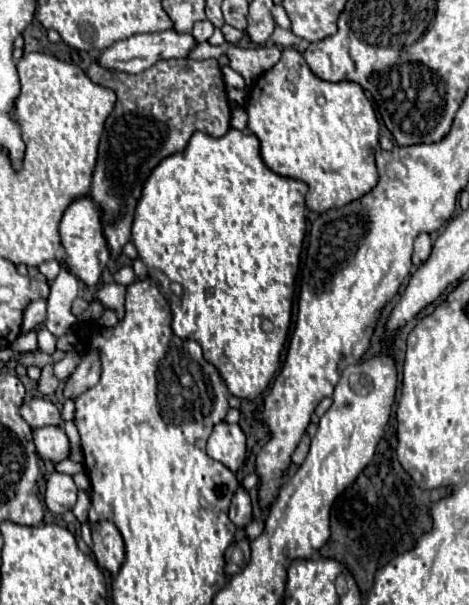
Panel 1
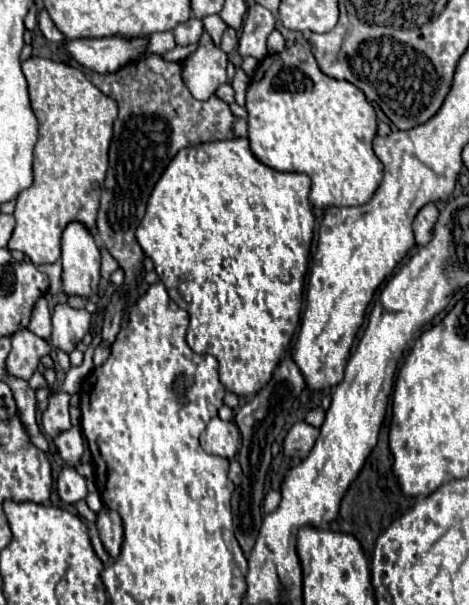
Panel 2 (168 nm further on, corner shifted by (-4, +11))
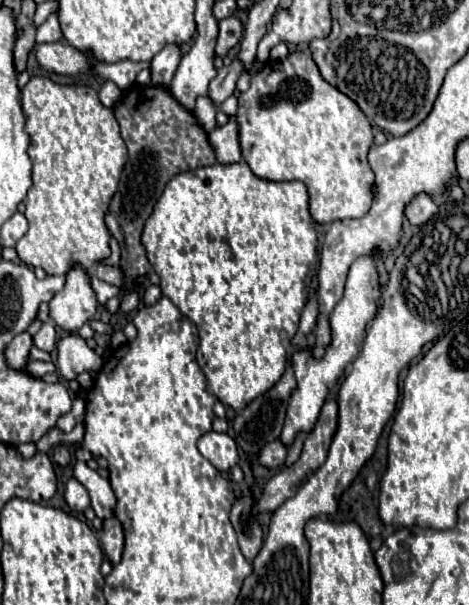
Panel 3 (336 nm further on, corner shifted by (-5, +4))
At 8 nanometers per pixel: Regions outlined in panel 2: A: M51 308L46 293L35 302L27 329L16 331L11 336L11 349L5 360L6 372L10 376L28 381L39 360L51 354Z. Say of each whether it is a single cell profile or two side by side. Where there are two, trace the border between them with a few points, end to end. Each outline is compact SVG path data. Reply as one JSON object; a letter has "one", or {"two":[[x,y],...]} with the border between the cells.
{"A":{"two":[[26,329],[38,336],[49,341]]}}

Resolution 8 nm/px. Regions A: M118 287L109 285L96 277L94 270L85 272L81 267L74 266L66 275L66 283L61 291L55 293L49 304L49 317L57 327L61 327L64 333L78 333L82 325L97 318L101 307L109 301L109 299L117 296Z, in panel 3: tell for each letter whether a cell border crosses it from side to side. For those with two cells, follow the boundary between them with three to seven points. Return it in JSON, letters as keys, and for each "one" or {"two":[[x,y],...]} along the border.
{"A":{"two":[[86,272],[90,286],[101,306]]}}

